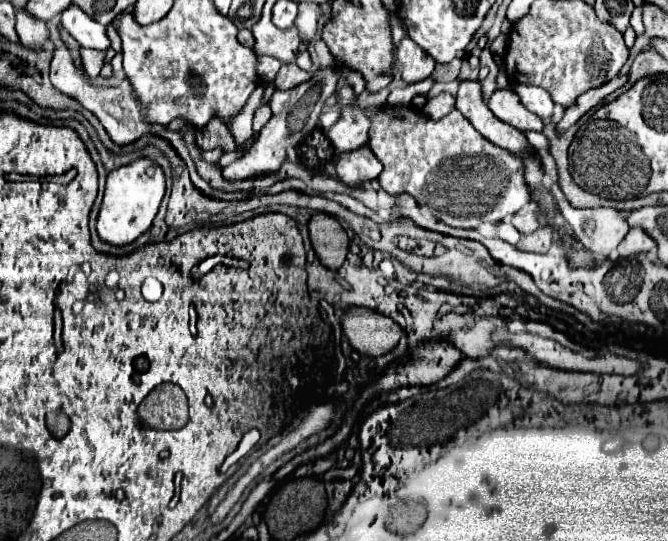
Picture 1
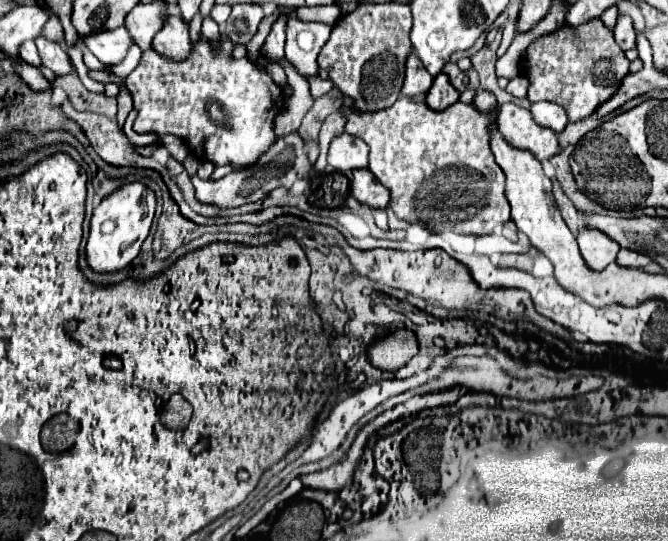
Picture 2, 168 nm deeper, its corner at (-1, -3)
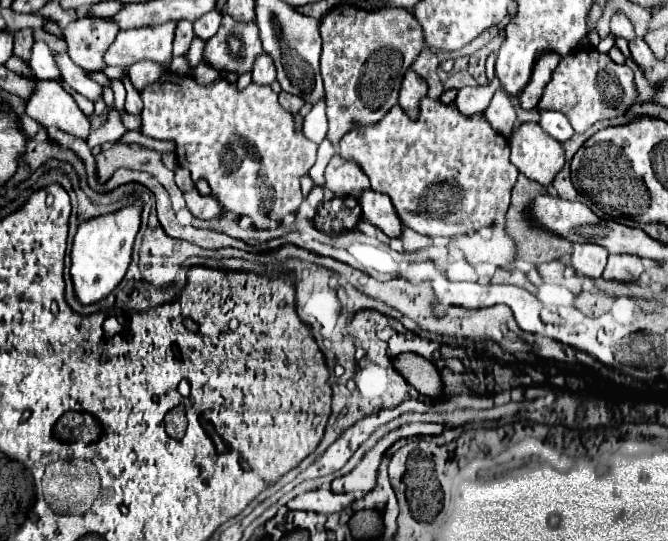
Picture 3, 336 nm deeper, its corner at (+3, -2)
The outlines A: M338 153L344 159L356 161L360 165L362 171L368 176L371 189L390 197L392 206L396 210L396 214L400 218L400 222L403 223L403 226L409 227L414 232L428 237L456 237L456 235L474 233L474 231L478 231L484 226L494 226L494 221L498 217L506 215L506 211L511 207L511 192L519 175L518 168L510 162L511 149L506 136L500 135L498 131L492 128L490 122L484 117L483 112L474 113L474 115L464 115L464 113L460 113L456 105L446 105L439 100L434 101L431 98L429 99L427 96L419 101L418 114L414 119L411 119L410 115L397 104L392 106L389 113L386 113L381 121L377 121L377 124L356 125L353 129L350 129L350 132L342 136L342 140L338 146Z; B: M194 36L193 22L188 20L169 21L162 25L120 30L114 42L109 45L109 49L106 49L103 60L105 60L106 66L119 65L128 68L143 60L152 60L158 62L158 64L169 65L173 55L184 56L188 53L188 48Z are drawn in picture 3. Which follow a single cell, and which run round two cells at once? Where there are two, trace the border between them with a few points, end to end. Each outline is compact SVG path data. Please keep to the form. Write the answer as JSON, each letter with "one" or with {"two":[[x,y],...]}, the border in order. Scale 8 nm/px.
{"A":"one","B":{"two":[[176,22],[172,40],[173,54]]}}

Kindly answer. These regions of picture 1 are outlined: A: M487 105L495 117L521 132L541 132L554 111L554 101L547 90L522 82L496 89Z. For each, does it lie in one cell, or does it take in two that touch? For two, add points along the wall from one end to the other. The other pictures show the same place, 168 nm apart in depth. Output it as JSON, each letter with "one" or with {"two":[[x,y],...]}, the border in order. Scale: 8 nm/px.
{"A":{"two":[[510,87],[514,90],[519,100],[545,122]]}}

